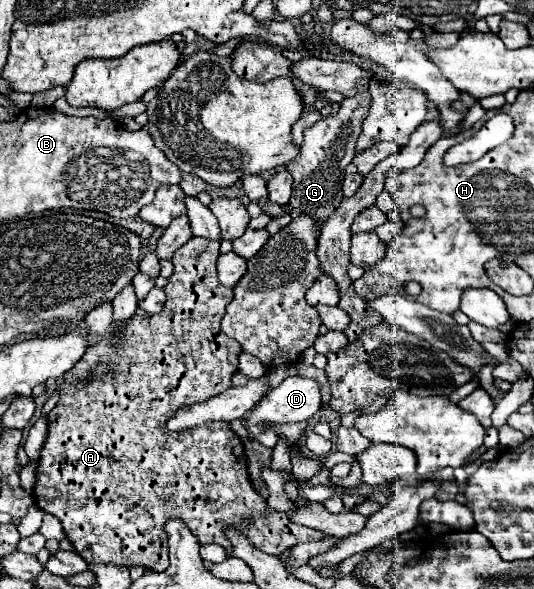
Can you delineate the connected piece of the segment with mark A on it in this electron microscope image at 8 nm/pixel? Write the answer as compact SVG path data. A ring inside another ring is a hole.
M192 236L182 248L176 250L174 258L172 258L172 264L174 264L174 274L168 278L168 286L166 286L166 306L162 312L158 314L134 314L126 326L124 326L124 334L126 334L126 344L112 350L110 348L110 340L108 338L102 338L100 342L88 346L88 350L84 352L84 356L80 358L80 362L74 364L74 368L64 374L64 380L58 382L58 392L60 392L60 400L58 404L50 410L48 414L48 436L46 436L46 442L44 442L44 448L40 452L40 462L38 462L38 480L36 480L36 486L34 486L34 496L36 496L36 506L40 510L46 510L50 514L54 514L62 526L64 526L64 534L66 538L70 540L70 544L74 546L74 550L84 558L84 562L88 566L92 564L116 564L116 566L144 566L144 568L150 568L150 570L156 570L156 572L164 572L168 568L168 538L166 538L166 532L162 530L164 522L170 518L170 516L180 516L190 532L198 538L200 544L208 544L208 542L216 542L220 546L224 546L230 554L230 542L226 540L224 536L224 526L226 524L234 524L256 548L260 548L262 552L266 554L282 554L286 548L290 546L296 546L300 542L310 542L310 540L320 540L324 538L326 534L320 532L320 530L312 530L312 528L304 528L300 524L292 524L290 516L286 512L266 512L266 500L252 488L252 482L250 482L250 476L248 476L248 466L246 466L246 454L244 454L244 444L242 440L230 430L230 426L226 422L214 422L214 424L208 424L208 426L200 426L196 432L180 432L180 434L172 434L168 428L164 428L162 424L174 414L174 410L178 410L180 406L186 406L186 404L196 404L196 402L204 402L208 400L210 396L216 396L220 392L224 392L228 386L230 386L230 380L232 376L236 374L238 370L238 354L242 352L240 344L236 344L236 340L224 336L224 332L220 330L220 320L226 312L226 306L232 302L232 296L234 292L230 288L224 288L218 278L216 278L216 262L218 262L218 256L220 256L220 242L214 242L214 240L204 240L204 238L196 238ZM96 360L102 360L110 366L110 372L104 374L102 378L94 380L92 384L86 384L86 386L76 386L76 380L80 380L80 368L92 368L96 364ZM242 516L250 516L252 518L252 524L248 528L242 528L240 522L242 522Z

